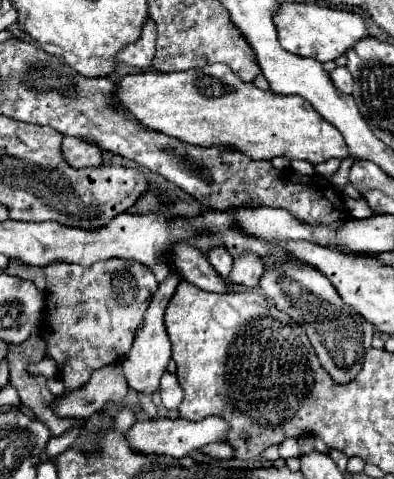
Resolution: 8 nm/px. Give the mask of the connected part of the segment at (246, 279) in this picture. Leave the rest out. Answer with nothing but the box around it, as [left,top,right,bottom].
[228,250,264,286]

